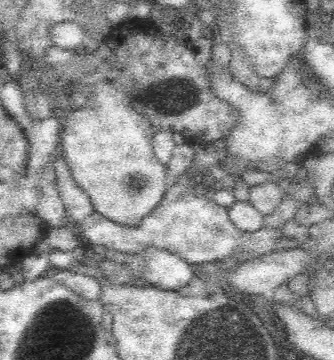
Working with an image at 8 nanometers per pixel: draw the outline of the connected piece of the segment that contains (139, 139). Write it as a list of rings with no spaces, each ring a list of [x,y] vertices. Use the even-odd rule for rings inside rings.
[[[111,78],[95,84],[85,104],[69,106],[63,114],[59,148],[95,212],[121,226],[137,226],[157,208],[171,186],[167,168],[155,158],[153,138],[151,120],[133,108],[125,86]]]

